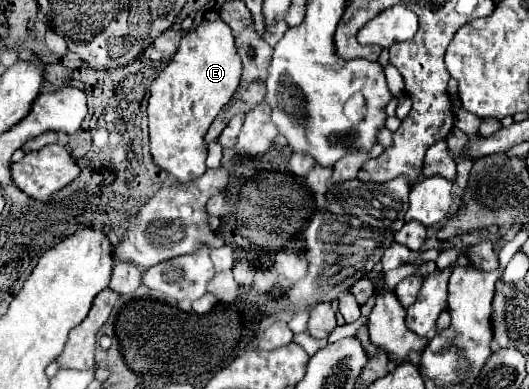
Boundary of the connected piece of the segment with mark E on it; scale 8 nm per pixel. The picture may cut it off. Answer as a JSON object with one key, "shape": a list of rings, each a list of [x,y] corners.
{"shape":[[[204,20],[182,36],[178,52],[150,86],[150,152],[162,170],[174,174],[180,182],[196,180],[206,172],[204,136],[222,106],[234,96],[240,74],[242,62],[236,54],[236,40],[224,20]]]}

